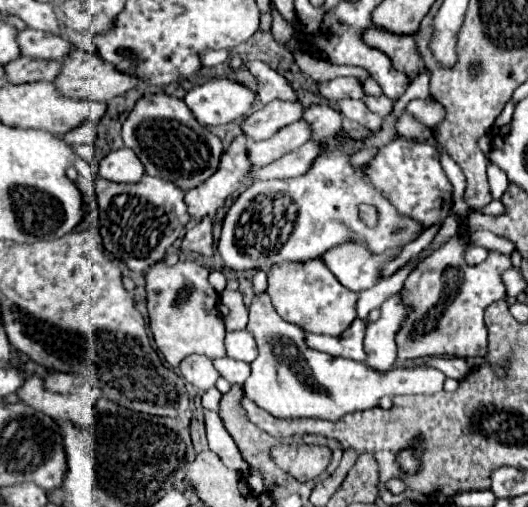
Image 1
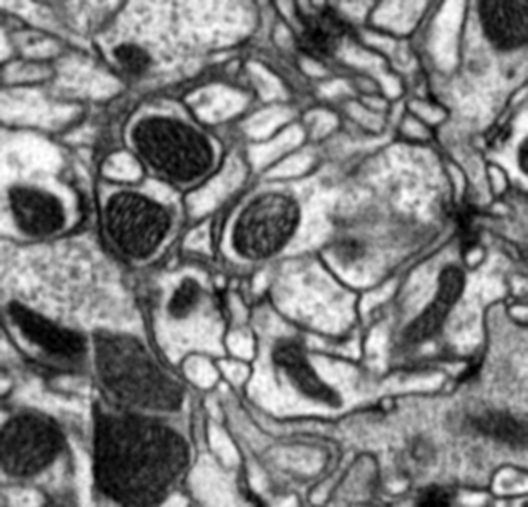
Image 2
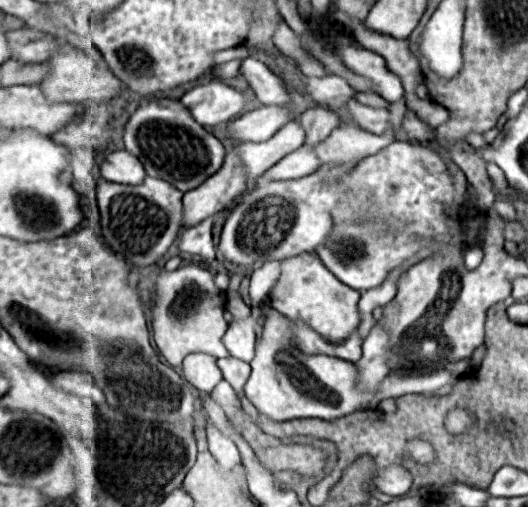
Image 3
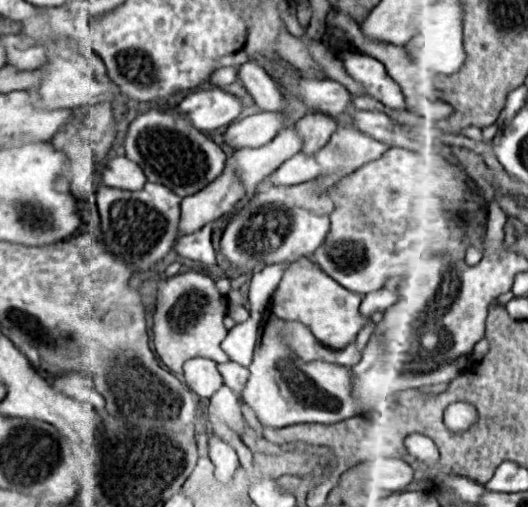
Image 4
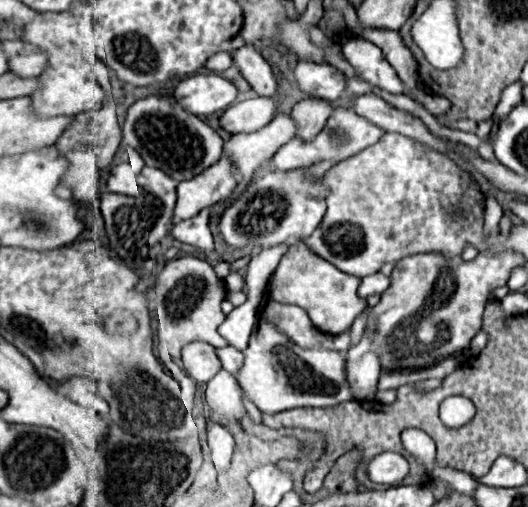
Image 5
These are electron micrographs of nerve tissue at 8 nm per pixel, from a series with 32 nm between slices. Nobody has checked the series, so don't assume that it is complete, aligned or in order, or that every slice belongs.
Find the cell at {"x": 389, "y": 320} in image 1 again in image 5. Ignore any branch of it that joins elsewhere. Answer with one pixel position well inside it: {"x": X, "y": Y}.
{"x": 362, "y": 369}

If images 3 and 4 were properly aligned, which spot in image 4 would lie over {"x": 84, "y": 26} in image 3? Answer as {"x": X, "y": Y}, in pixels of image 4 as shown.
{"x": 84, "y": 31}

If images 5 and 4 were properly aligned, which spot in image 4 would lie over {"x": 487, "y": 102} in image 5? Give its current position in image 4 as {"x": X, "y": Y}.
{"x": 490, "y": 108}

